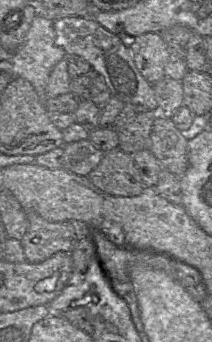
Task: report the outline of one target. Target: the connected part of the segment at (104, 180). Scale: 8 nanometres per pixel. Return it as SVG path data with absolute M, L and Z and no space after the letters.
M119 148L105 152L88 178L95 187L113 196L137 196L145 188L132 155Z

